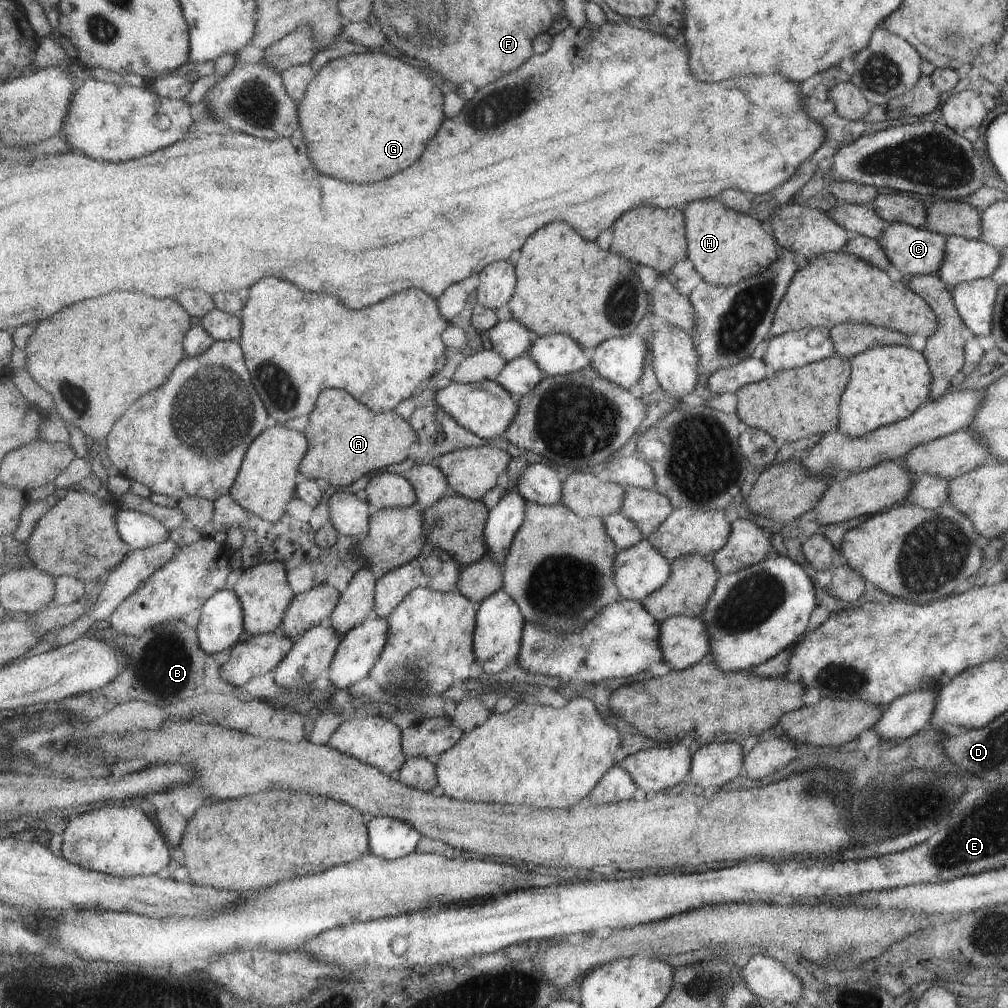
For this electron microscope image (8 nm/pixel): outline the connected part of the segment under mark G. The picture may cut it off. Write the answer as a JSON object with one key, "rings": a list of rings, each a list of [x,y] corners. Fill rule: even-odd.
{"rings":[[[370,50],[329,61],[316,73],[305,96],[296,103],[300,128],[309,144],[309,158],[315,162],[317,172],[357,184],[379,182],[413,166],[445,120],[443,94],[421,68]]]}

